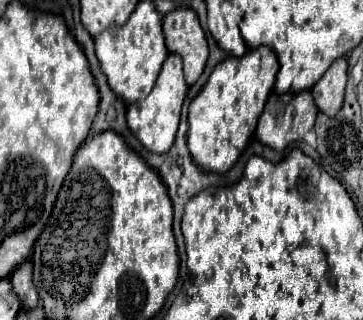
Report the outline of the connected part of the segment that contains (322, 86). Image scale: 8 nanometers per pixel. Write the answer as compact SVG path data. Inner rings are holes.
M339 58L323 74L323 78L311 88L311 94L315 96L315 104L323 114L335 116L339 112L339 108L343 106L345 84L347 84L347 60Z

